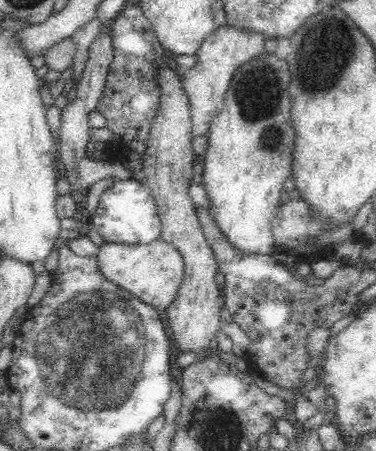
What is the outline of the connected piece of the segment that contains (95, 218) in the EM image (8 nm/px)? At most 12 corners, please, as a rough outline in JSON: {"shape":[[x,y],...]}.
{"shape":[[114,180],[90,225],[107,243],[151,245],[156,200],[137,180]]}

